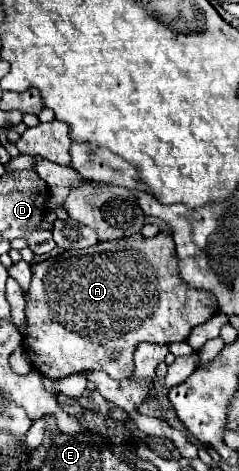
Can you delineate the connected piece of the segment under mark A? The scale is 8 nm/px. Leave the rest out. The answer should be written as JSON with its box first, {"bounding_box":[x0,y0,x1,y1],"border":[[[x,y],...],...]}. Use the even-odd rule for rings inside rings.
{"bounding_box":[23,231,217,379],"border":[[[161,231],[159,235],[155,235],[153,239],[145,239],[139,233],[135,237],[123,239],[123,241],[111,241],[111,243],[97,243],[89,249],[79,249],[79,251],[63,251],[59,257],[41,261],[31,265],[33,271],[33,279],[31,279],[31,287],[29,287],[29,297],[27,297],[27,307],[25,307],[25,315],[27,315],[27,339],[23,341],[25,353],[29,355],[31,365],[37,367],[37,371],[45,377],[51,379],[61,379],[73,373],[83,373],[83,371],[105,371],[111,379],[127,379],[133,373],[133,351],[137,347],[137,343],[141,341],[149,341],[149,343],[159,343],[159,345],[171,345],[177,341],[185,341],[191,333],[193,327],[203,325],[205,321],[209,321],[215,313],[217,313],[217,305],[215,305],[215,297],[211,297],[211,293],[203,293],[199,289],[191,289],[189,285],[183,285],[183,281],[179,281],[179,275],[175,273],[177,269],[177,253],[175,253],[175,243],[171,233]],[[117,351],[117,359],[109,361],[109,353]]]}

